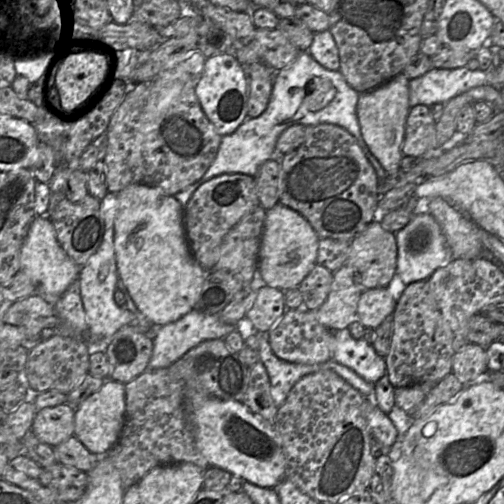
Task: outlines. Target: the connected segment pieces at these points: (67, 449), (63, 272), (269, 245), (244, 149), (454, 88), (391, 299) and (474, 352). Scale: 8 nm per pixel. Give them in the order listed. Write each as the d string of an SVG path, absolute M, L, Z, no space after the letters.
M74 435L53 447L53 450L57 463L75 467L85 473L90 471L102 458L88 451Z
M48 214L36 216L30 225L21 249L20 264L21 271L27 273L36 285L37 292L35 294L39 294L52 305L74 281L79 280L80 266L60 246Z
M276 204L266 211L259 250L258 278L282 291L298 288L316 264L320 238L310 223L297 211Z
M308 51L300 52L290 65L275 72L271 96L264 112L255 118L247 117L233 133L222 136L216 157L203 177L176 193L174 197L185 207L194 191L214 176L238 172L255 177L261 164L277 157L278 137L294 124L315 126L329 123L346 129L356 138L374 167L379 181L384 180L388 174L371 153L361 134L356 112L359 96L338 70L327 70L315 61Z
M431 68L420 77L409 80L409 105L445 104L450 99L474 87L493 86L493 69L469 70Z
M387 287L364 290L357 307L357 319L365 328L376 329L385 318L394 312L397 290Z
M466 343L455 352L452 373L465 385L485 377L487 371L486 349L475 343Z

